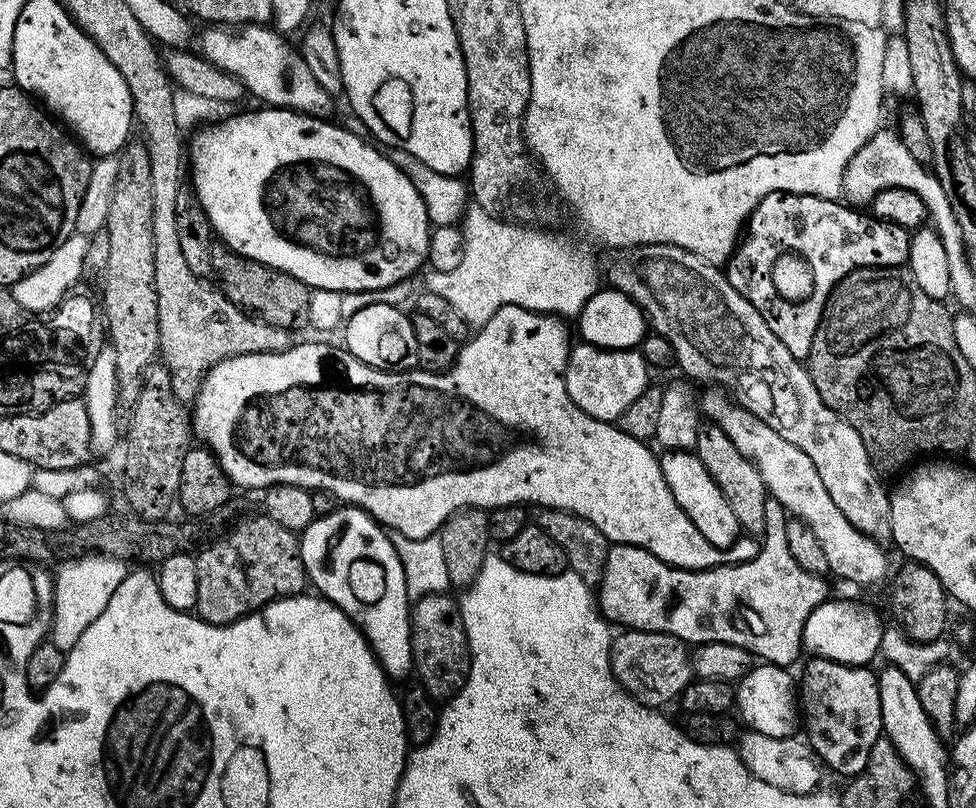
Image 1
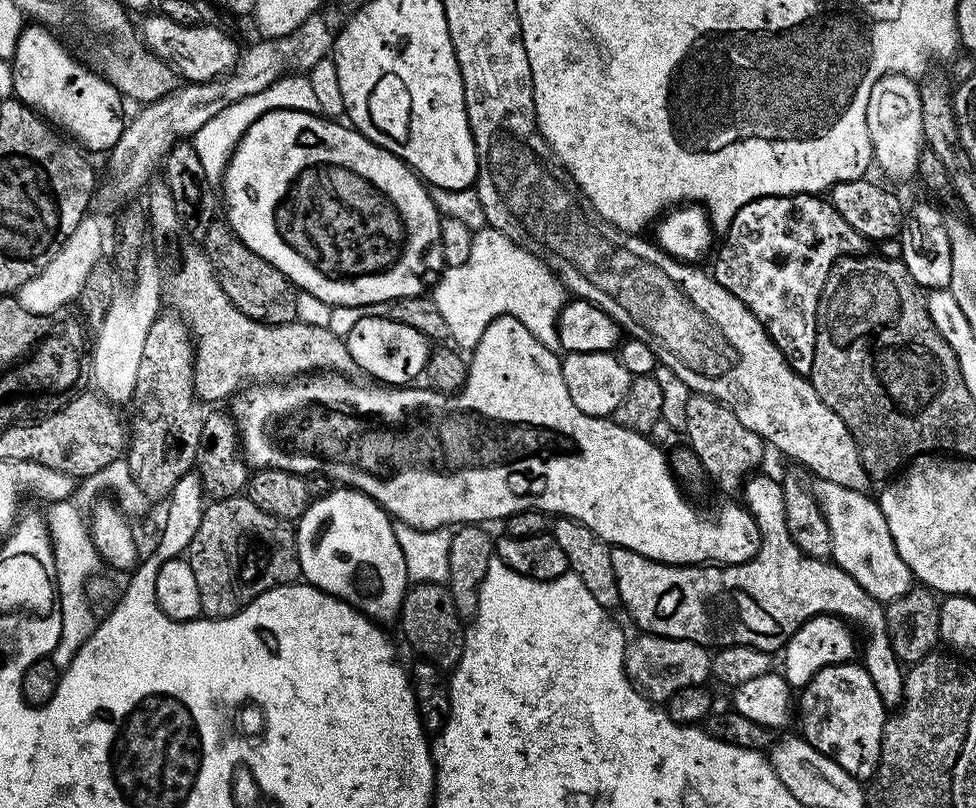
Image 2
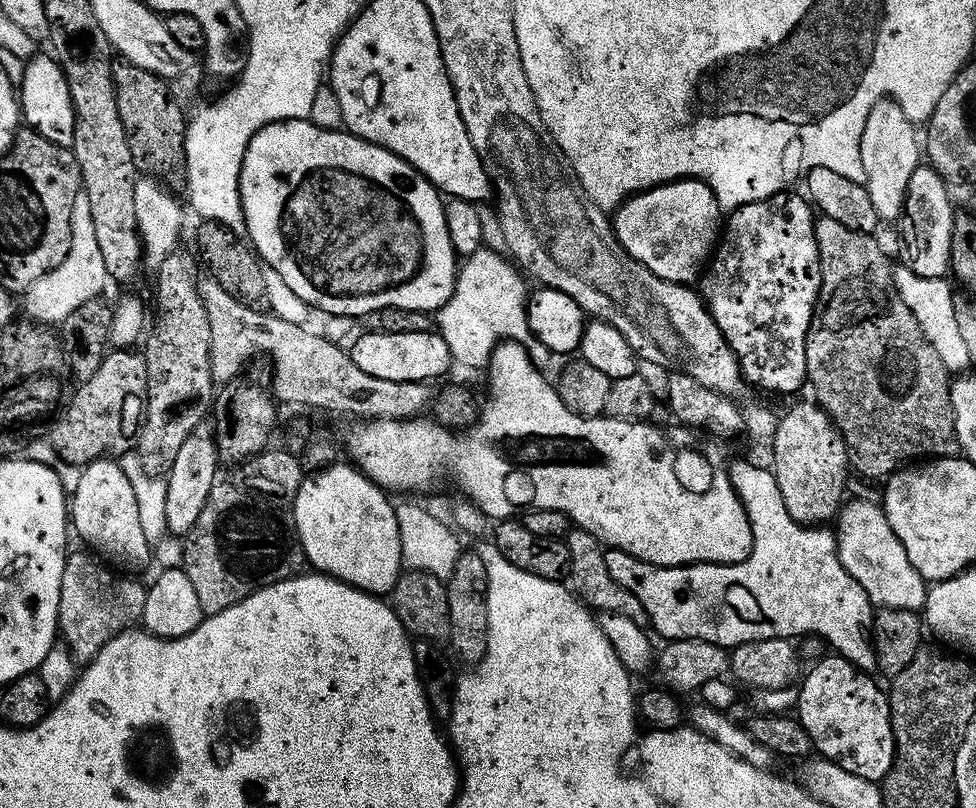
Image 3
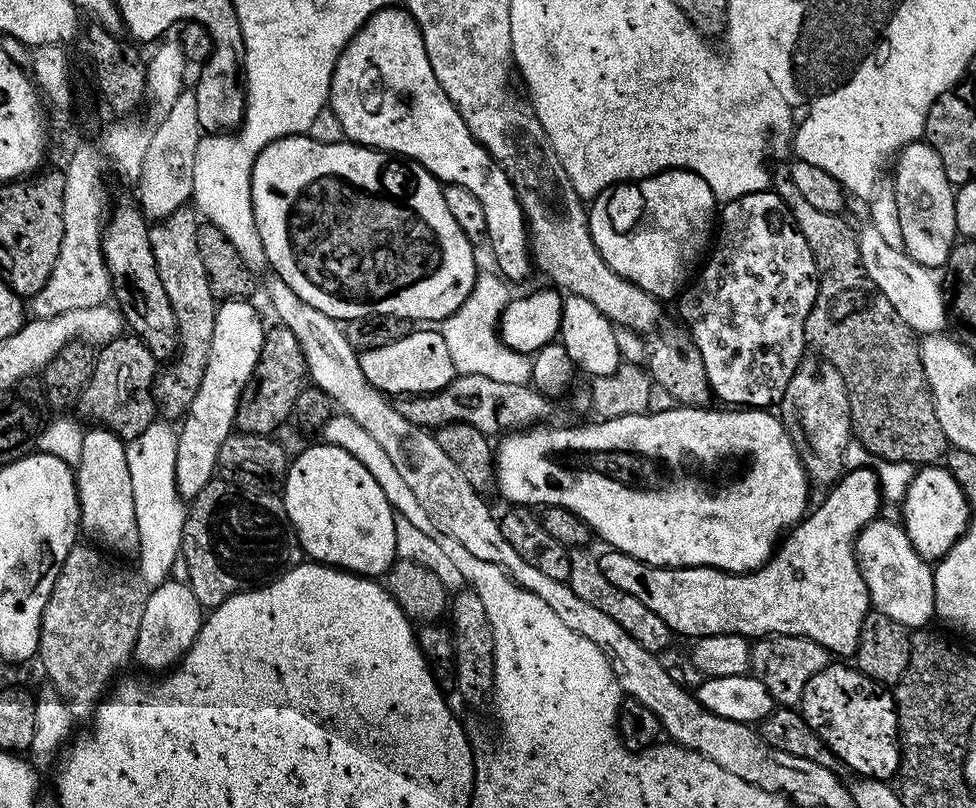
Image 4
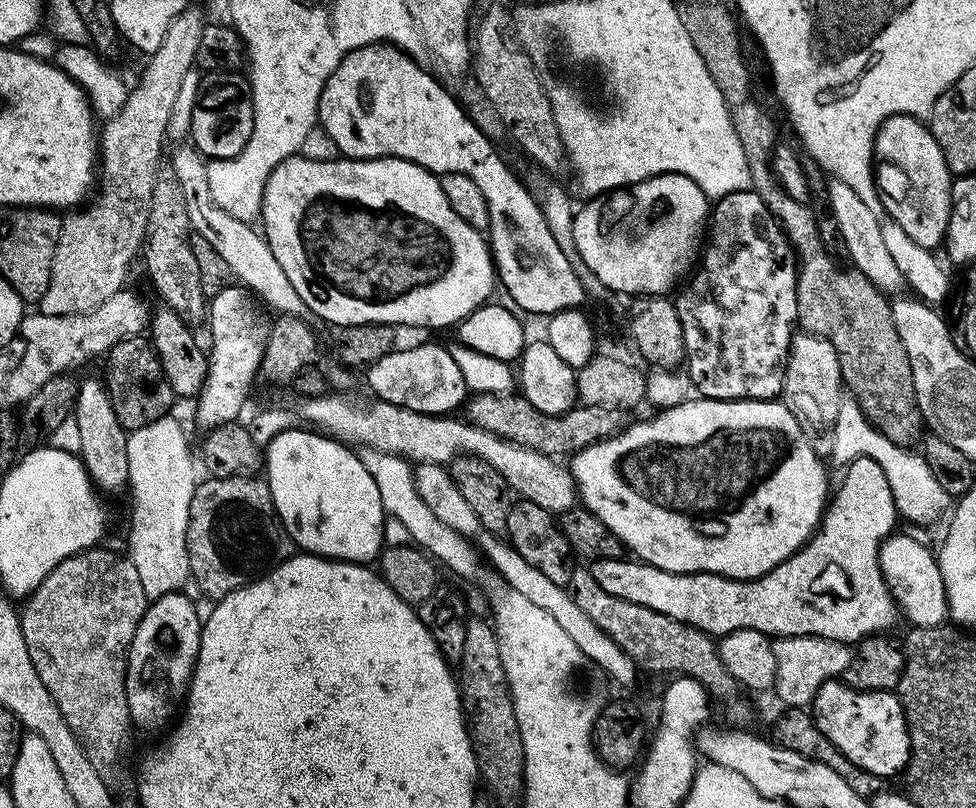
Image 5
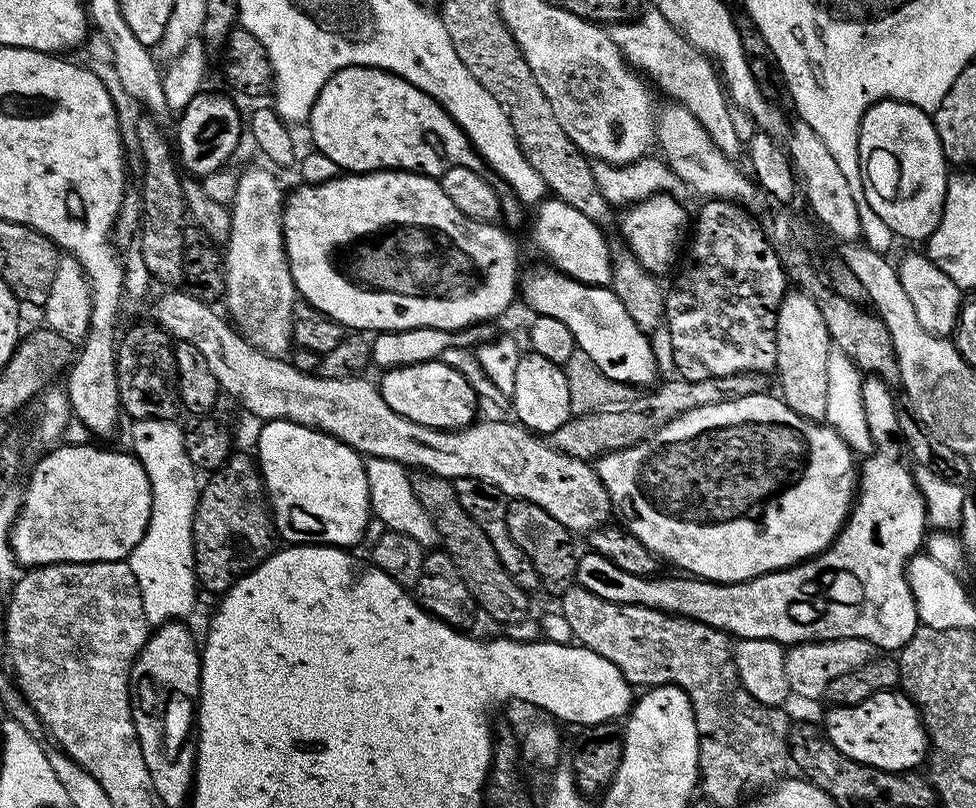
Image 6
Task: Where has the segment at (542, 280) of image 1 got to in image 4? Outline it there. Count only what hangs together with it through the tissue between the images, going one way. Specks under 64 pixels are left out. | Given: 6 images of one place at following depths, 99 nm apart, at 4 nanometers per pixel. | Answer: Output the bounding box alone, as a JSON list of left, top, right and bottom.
[438,271,532,384]

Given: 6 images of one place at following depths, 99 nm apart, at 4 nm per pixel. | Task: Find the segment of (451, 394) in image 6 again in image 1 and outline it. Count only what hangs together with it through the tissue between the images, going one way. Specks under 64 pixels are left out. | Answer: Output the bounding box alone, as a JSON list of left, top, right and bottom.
[343,305,418,372]

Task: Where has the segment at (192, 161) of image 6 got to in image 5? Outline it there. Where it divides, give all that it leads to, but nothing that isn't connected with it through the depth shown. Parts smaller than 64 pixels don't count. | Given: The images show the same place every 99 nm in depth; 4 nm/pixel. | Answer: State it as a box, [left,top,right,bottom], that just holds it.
[189,71,254,160]

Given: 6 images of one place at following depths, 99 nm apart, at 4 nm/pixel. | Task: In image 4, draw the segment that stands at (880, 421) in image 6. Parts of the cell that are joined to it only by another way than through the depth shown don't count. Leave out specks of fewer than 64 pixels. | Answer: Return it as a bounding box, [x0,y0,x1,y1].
[598,466,882,658]

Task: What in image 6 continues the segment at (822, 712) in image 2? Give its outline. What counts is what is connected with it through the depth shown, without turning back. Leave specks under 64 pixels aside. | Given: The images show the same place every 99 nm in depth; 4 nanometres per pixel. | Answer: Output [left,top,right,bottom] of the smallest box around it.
[822,691,930,772]

